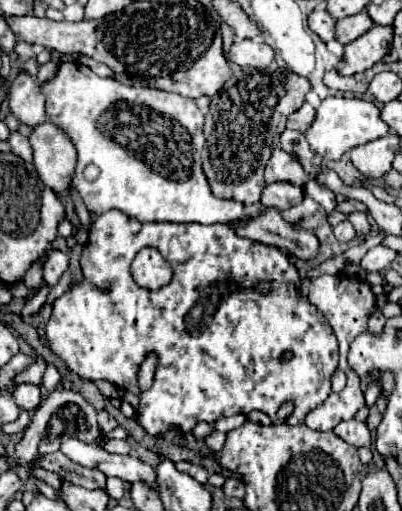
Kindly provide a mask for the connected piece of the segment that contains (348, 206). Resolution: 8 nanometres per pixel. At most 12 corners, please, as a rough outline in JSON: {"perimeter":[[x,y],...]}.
{"perimeter":[[342,200],[338,212],[350,214],[354,210],[368,212],[358,200]]}

